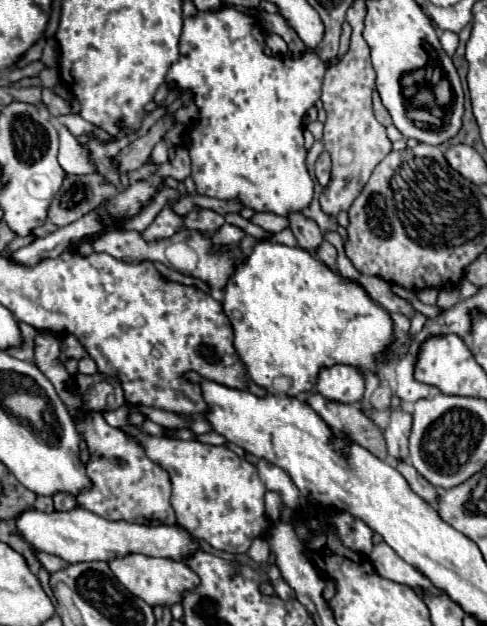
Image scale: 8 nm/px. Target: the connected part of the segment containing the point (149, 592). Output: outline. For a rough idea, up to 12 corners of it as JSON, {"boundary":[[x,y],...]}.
{"boundary":[[144,554],[112,560],[114,576],[150,606],[200,584],[184,562]]}

